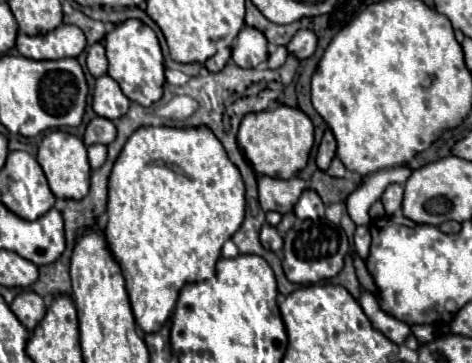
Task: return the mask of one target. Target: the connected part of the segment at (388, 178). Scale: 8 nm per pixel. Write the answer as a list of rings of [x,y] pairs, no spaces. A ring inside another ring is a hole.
[[[401,166],[401,168],[391,168],[391,170],[379,170],[373,172],[369,176],[365,176],[359,184],[359,188],[349,194],[349,198],[345,200],[347,204],[347,212],[351,216],[351,220],[359,226],[359,224],[369,224],[369,208],[373,202],[377,202],[385,190],[385,186],[397,182],[397,184],[405,184],[407,178],[411,176],[411,170]]]

